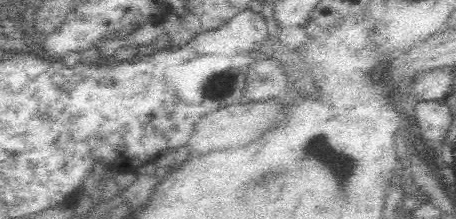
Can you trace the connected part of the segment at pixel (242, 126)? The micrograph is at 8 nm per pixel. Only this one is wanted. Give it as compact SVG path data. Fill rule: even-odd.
M247 103L247 105L229 105L223 107L219 111L213 111L205 117L201 117L187 141L187 149L189 151L197 151L197 153L207 153L213 149L225 149L225 147L237 147L237 145L245 145L251 143L255 137L259 137L267 127L271 127L277 119L281 119L277 103Z

